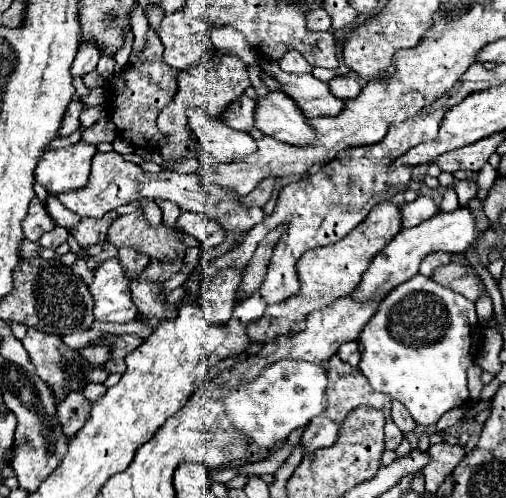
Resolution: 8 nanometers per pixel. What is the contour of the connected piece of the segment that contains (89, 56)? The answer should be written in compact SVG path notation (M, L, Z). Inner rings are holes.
M93 42L81 44L79 46L79 52L75 56L75 62L71 66L71 74L73 76L83 76L83 74L91 72L97 66L99 56L101 56L101 52L99 52L99 48Z

